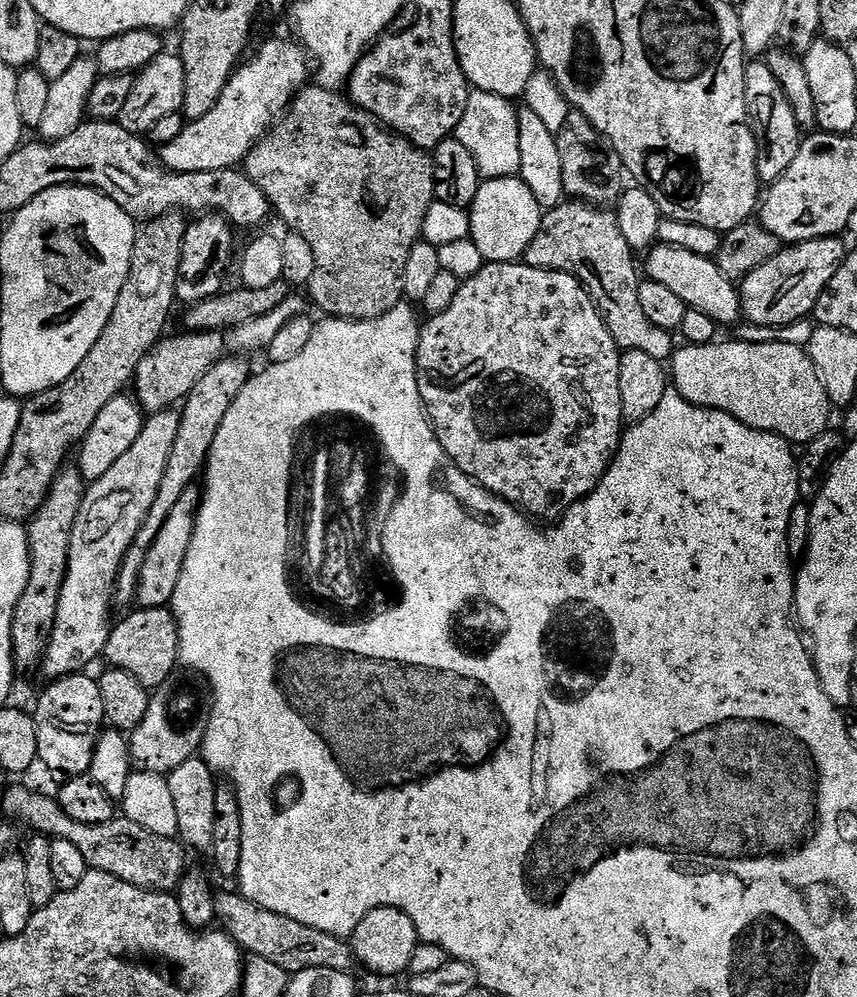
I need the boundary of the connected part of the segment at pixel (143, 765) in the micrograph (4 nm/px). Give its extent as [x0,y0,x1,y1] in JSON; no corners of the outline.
[128,670,212,777]

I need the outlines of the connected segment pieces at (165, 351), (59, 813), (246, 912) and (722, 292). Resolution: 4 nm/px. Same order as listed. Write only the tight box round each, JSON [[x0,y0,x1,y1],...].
[[134,294,305,414],[4,788,186,893],[216,890,354,974],[642,242,741,326]]

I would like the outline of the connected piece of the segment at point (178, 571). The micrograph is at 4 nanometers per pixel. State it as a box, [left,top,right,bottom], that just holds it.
[135,486,202,608]

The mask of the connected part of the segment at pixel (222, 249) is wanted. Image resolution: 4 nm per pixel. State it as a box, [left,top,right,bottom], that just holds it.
[176,214,234,306]

